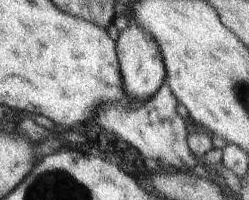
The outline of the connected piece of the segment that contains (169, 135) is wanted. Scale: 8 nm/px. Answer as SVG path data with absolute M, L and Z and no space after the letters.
M163 82L163 85L151 96L141 108L127 108L128 96L124 95L116 103L103 103L93 118L94 126L100 124L104 130L114 132L128 144L131 144L144 157L153 158L162 167L176 168L178 171L188 172L196 165L196 157L186 142L189 136L186 129L187 119L183 119L176 111L178 101L172 94L170 87Z

